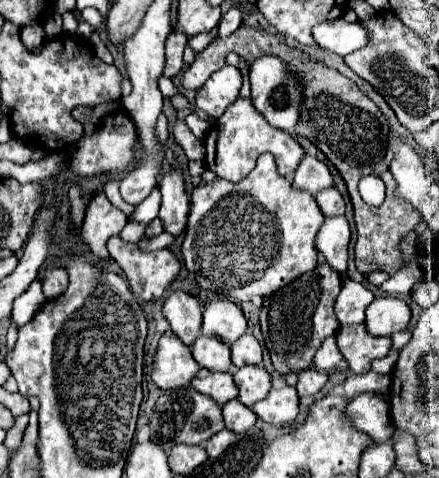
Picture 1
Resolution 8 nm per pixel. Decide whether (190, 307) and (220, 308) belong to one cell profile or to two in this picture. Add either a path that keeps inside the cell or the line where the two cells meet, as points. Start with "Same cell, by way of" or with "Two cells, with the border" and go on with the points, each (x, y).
Two cells, with the border (201, 335), (200, 328), (203, 320), (204, 304)

